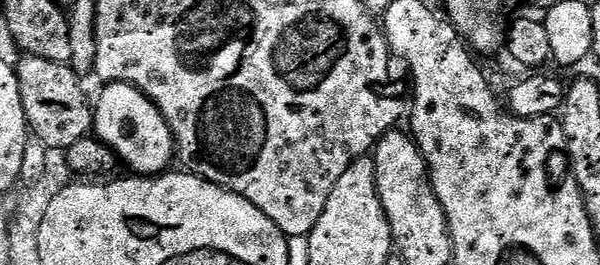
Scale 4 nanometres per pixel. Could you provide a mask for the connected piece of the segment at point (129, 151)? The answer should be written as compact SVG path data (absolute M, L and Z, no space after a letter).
M111 82L101 87L98 94L98 103L93 103L93 133L103 147L106 146L122 158L126 166L131 166L133 173L138 176L157 176L167 169L172 162L172 139L167 131L166 123L162 121L157 109L143 95L139 94L132 86L126 86L122 82Z

